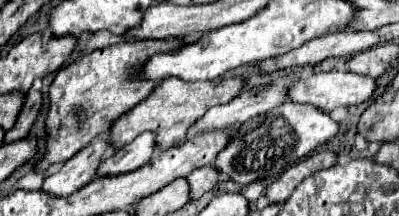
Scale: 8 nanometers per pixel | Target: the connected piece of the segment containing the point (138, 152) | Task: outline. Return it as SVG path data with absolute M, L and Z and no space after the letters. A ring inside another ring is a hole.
M146 131L138 135L134 141L130 141L128 145L124 145L122 149L118 149L112 157L108 157L108 161L104 161L98 167L98 177L134 171L146 165L154 157L154 151L156 151L156 133Z

